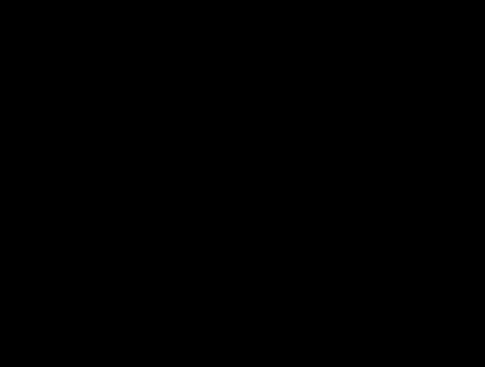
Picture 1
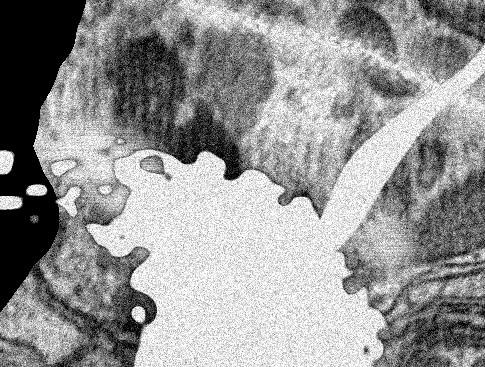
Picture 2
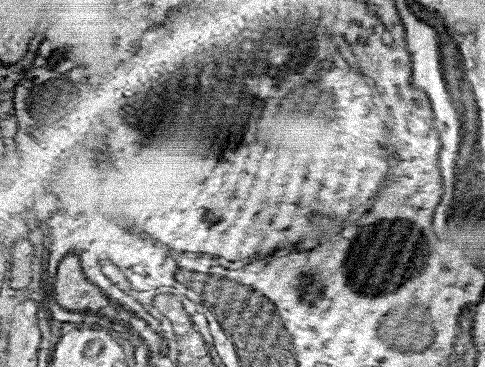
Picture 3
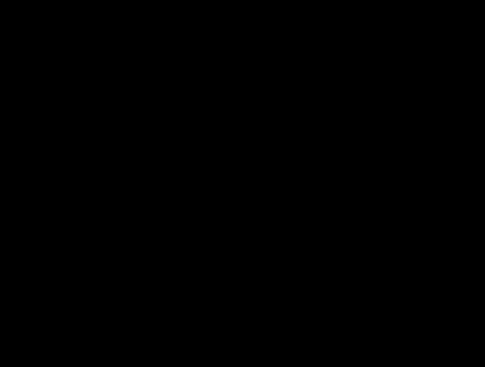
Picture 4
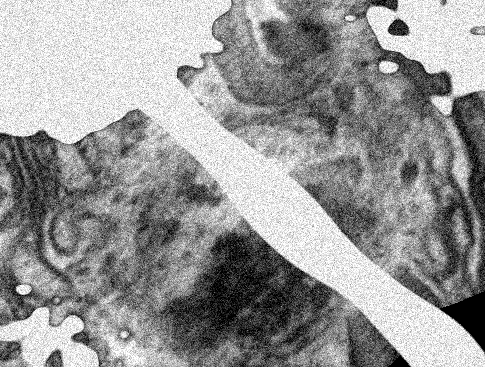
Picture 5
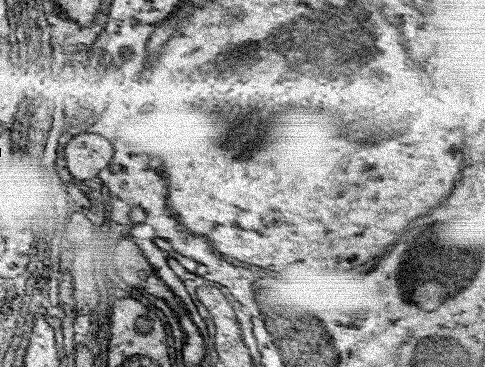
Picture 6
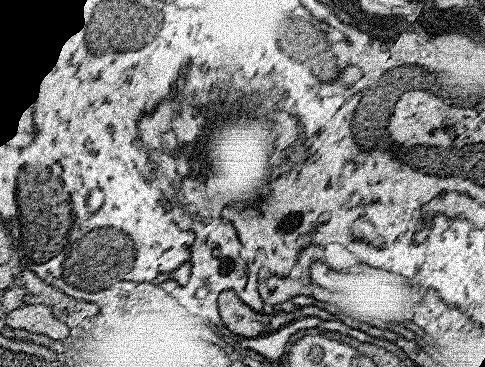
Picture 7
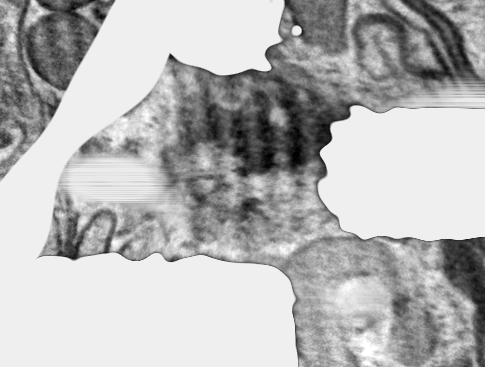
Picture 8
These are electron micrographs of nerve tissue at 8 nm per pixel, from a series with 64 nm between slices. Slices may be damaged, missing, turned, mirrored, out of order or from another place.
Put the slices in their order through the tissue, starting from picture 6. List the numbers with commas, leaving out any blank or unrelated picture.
6, 2, 3, 5, 8, 7

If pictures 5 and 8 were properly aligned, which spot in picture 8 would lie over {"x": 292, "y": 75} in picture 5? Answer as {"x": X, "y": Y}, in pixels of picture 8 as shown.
{"x": 345, "y": 264}

